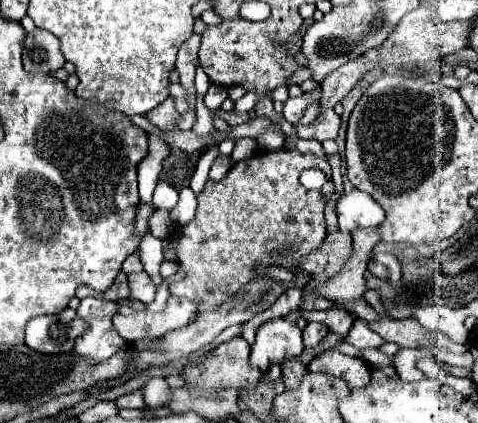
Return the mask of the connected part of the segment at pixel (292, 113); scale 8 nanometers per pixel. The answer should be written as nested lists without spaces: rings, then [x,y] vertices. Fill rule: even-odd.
[[[303,93],[301,97],[295,97],[295,99],[289,97],[289,99],[285,101],[285,107],[283,107],[283,117],[285,117],[291,125],[297,125],[299,119],[303,117],[303,113],[305,113],[305,107],[309,105],[309,99],[311,99],[309,93]]]

